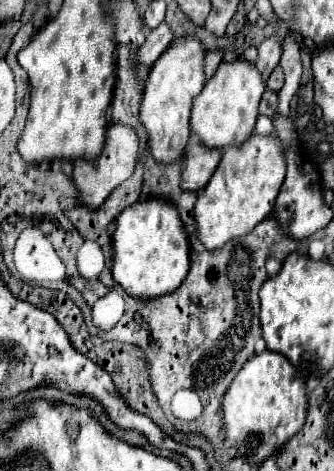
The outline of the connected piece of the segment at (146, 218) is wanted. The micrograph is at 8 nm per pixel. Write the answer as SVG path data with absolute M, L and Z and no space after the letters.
M148 198L128 206L116 220L112 276L136 298L156 298L176 290L190 268L190 244L178 208L166 198Z

